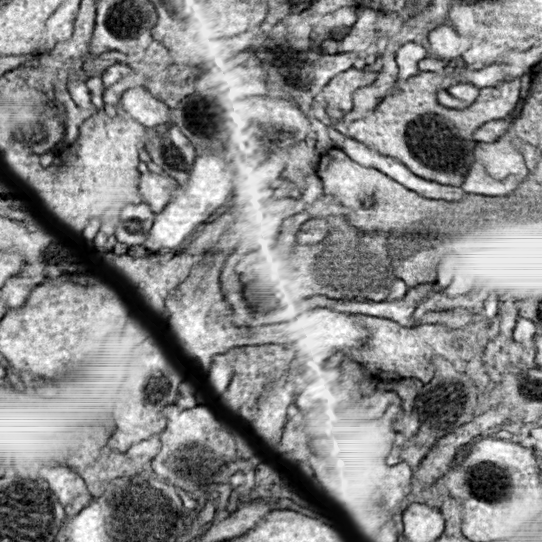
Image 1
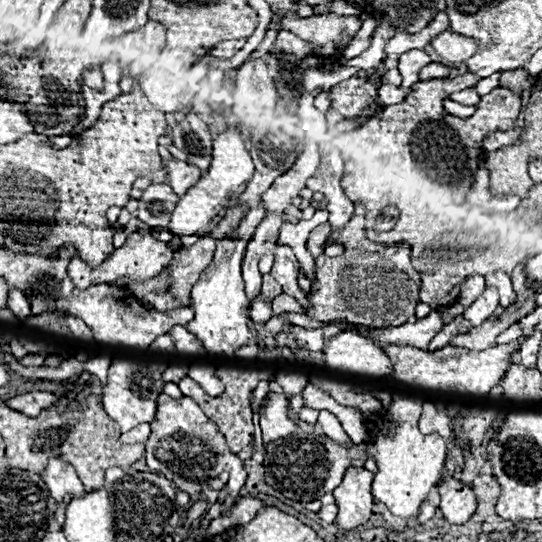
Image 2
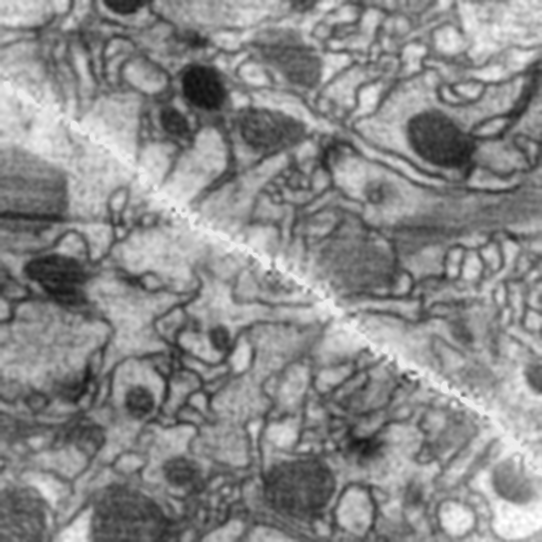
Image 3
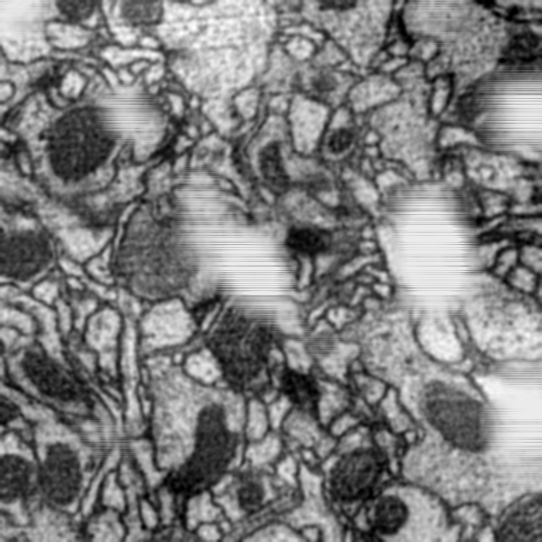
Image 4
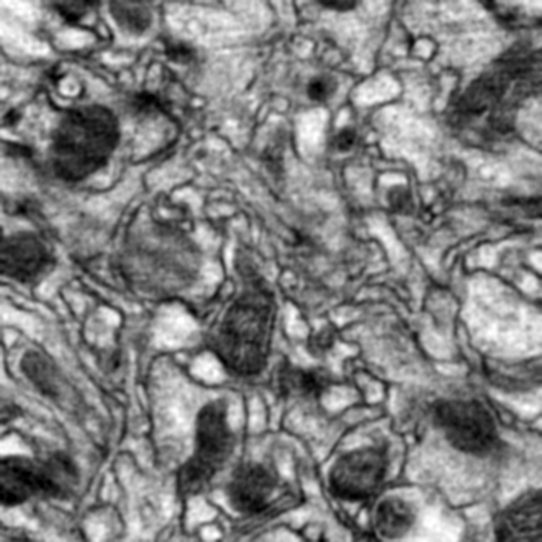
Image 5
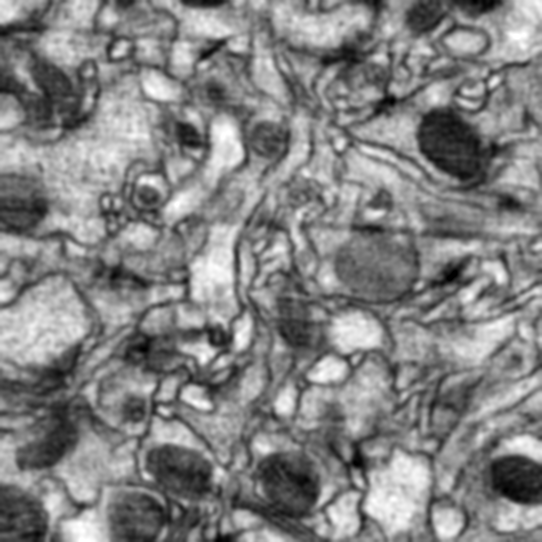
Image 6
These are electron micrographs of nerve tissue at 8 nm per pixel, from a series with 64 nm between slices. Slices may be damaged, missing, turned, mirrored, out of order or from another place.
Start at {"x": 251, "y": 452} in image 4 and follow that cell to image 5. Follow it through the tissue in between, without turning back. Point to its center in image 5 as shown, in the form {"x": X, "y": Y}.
{"x": 259, "y": 448}

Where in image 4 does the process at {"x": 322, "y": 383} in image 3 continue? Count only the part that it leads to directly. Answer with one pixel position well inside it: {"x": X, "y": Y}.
{"x": 202, "y": 366}

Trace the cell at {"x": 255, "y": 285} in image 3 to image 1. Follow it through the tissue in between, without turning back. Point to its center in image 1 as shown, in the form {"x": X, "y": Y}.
{"x": 261, "y": 319}

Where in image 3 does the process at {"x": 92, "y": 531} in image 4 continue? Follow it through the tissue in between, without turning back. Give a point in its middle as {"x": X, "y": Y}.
{"x": 457, "y": 519}

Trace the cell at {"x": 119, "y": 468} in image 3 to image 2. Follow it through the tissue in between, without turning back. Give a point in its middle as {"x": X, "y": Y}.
{"x": 140, "y": 435}

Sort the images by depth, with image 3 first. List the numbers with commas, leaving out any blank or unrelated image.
3, 1, 2, 6, 5, 4

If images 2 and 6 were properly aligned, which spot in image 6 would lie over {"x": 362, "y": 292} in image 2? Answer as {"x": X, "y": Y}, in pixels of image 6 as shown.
{"x": 357, "y": 271}

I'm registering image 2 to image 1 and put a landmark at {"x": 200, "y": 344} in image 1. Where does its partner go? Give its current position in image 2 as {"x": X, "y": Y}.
{"x": 225, "y": 336}

